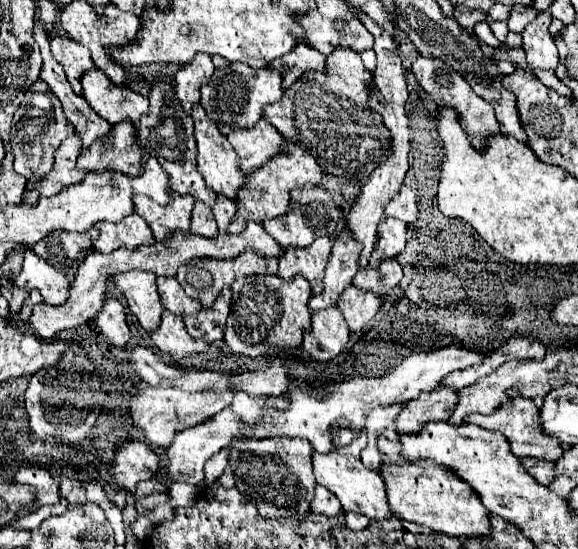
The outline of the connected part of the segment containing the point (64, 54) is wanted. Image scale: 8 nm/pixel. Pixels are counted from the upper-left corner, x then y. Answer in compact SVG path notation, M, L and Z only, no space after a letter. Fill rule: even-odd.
M53 36L51 38L51 52L55 56L57 62L63 64L67 80L71 82L75 94L81 94L81 76L85 74L85 70L93 70L95 62L91 62L91 54L89 50L65 36Z

